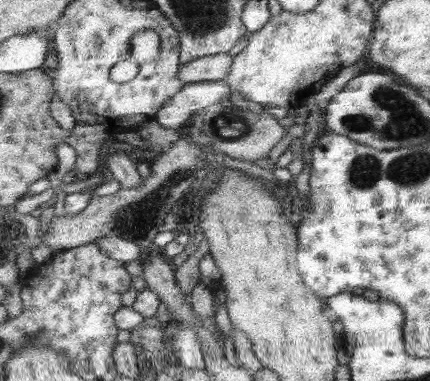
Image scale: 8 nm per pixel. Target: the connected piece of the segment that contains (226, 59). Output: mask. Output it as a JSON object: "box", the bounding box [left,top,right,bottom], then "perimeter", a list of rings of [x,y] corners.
{"box":[178,52,234,84],"perimeter":[[[228,52],[205,56],[181,64],[178,76],[185,84],[226,80],[233,62],[234,57],[231,57]]]}

